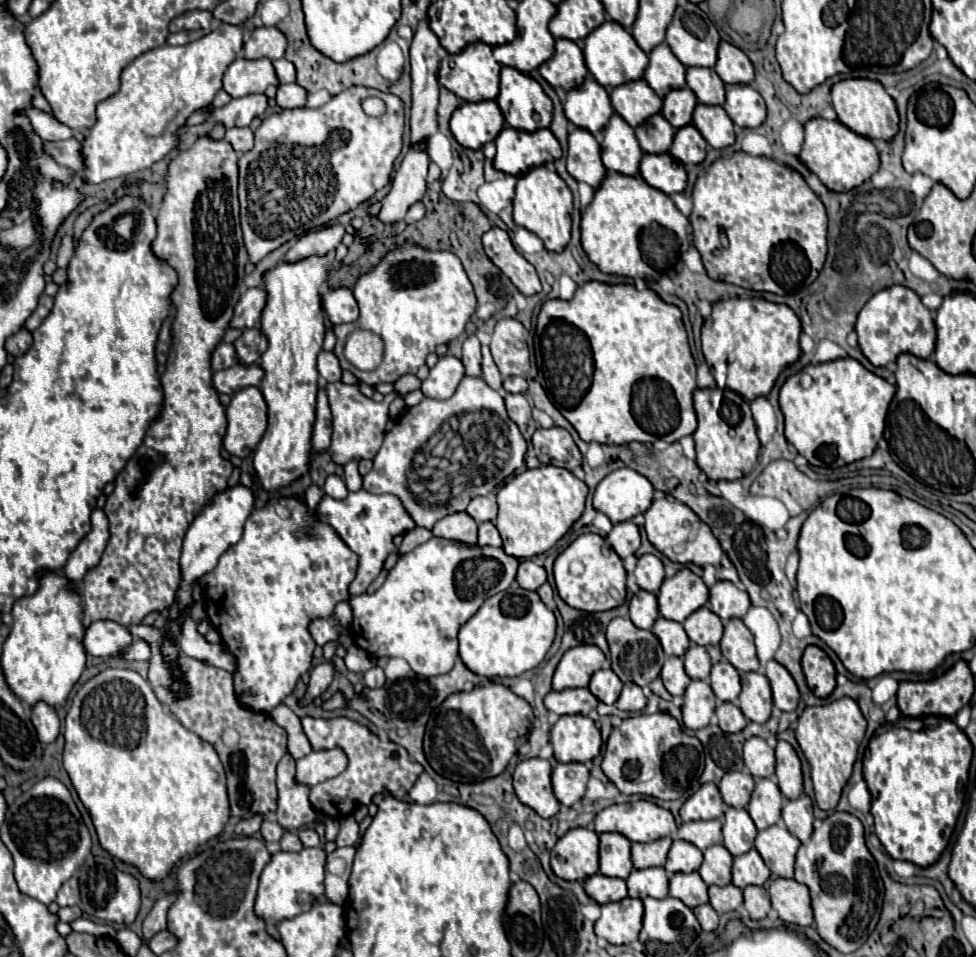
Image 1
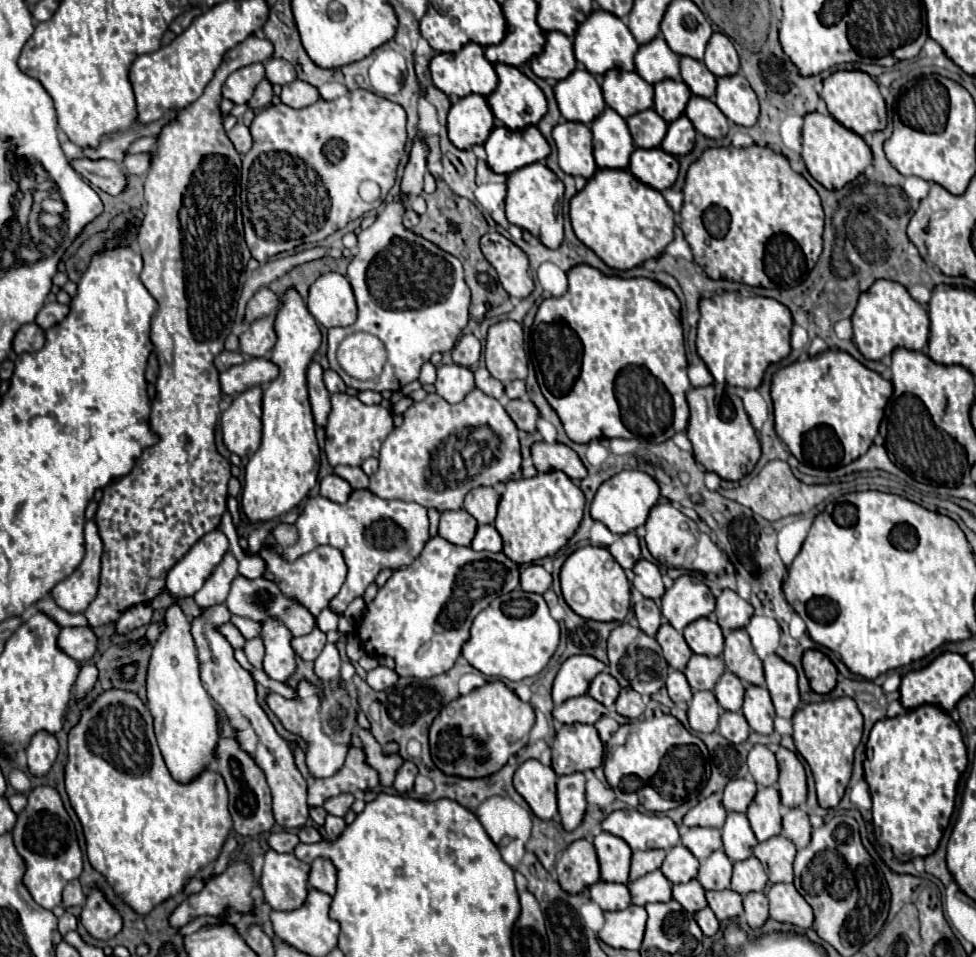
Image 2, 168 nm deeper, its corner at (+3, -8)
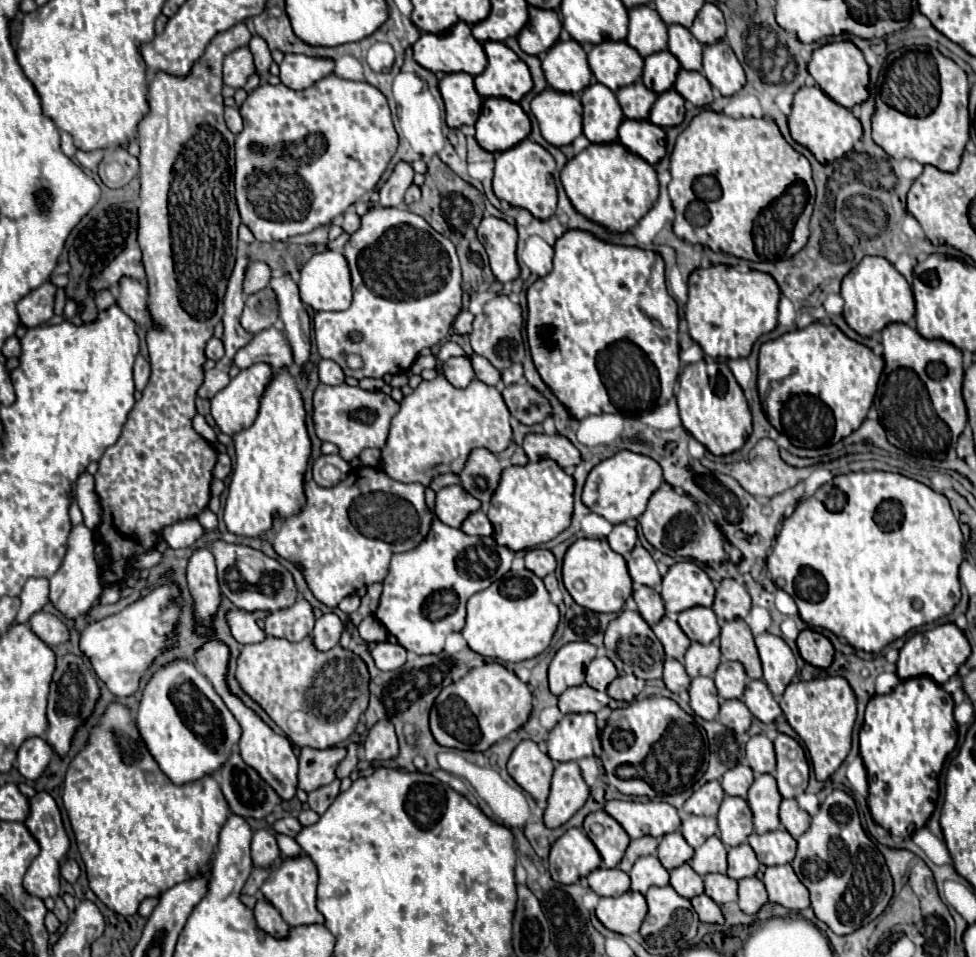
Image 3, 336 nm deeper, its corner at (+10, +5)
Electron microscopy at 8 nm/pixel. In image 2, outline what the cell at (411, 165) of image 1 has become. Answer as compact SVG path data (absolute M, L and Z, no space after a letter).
M397 197L377 215L375 223L359 233L359 253L349 263L347 279L353 287L359 317L349 327L329 329L329 367L345 381L343 369L335 359L337 343L357 331L367 331L379 337L387 349L387 363L383 373L371 381L355 381L347 377L347 387L357 391L399 391L407 383L419 379L419 369L437 351L453 349L461 331L469 321L471 295L463 279L461 261L429 241L421 241L415 233L407 231L401 223L405 213L405 199Z

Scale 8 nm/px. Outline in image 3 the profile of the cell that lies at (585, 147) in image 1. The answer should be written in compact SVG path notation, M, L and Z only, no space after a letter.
M548 86L532 98L530 110L540 124L542 136L558 148L582 134L582 102L576 94L562 94Z

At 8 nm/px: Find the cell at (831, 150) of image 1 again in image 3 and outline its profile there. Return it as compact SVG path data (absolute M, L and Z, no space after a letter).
M802 86L802 90L794 94L788 126L790 126L792 138L802 146L806 146L822 164L830 164L836 158L842 158L846 152L852 150L854 142L860 140L862 136L860 120L854 118L854 114L848 108L828 98L818 86Z

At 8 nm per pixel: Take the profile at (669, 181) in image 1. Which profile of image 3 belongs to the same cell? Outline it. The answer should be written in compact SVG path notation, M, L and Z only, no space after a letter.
M624 118L622 126L618 128L618 136L630 152L638 154L650 164L660 162L660 158L666 154L666 132L660 126L654 126L650 120L634 122Z

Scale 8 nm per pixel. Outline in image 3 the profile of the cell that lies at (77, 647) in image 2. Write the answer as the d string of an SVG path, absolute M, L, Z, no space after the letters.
M36 612L36 614L30 616L28 626L46 644L62 644L62 642L68 640L66 624L58 616L54 616L54 614Z

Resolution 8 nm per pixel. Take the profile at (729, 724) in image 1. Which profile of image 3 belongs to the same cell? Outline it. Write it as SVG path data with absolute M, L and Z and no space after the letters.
M720 700L720 712L718 712L718 722L722 722L726 728L742 734L750 728L752 714L748 706L742 700Z

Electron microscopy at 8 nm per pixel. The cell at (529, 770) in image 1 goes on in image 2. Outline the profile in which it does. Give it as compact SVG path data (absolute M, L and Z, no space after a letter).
M535 759L525 761L513 777L513 785L517 793L527 801L531 811L549 821L557 815L557 799L555 799L555 781L557 775L551 767L541 765Z

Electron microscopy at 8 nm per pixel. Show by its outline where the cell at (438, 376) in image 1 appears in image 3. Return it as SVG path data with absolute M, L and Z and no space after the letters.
M456 356L456 358L446 360L444 364L438 366L438 372L444 374L454 388L466 388L476 376L474 368L470 366L468 356Z

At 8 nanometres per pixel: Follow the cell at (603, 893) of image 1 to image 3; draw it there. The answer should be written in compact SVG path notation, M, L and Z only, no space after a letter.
M598 868L586 880L598 896L622 896L630 890L630 876L620 868Z

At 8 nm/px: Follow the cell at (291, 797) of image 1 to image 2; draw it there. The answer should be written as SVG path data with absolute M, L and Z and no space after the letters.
M213 605L213 607L205 609L203 615L199 619L193 619L193 623L191 623L191 633L195 639L197 651L199 651L201 681L205 685L205 689L209 689L209 695L213 697L213 701L217 701L217 705L225 711L229 725L237 731L237 741L239 741L241 749L245 749L257 761L257 765L265 771L267 783L269 783L271 795L273 795L273 815L275 815L277 825L281 825L285 829L303 827L309 819L307 781L297 771L287 741L275 731L267 713L261 709L261 705L257 701L253 677L235 661L233 647L229 645L229 641L221 633L217 633L217 625L227 623L229 617L231 617L231 613L225 605Z

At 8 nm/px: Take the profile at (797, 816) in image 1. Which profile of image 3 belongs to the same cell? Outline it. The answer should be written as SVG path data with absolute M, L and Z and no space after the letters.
M782 800L780 822L794 838L800 838L810 826L810 814L802 810L796 800Z

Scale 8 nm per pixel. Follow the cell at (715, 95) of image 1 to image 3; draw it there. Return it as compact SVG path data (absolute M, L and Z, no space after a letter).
M668 26L668 50L686 70L702 70L702 44L684 26Z

